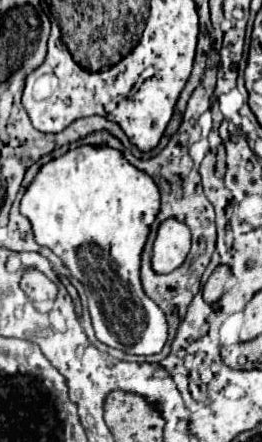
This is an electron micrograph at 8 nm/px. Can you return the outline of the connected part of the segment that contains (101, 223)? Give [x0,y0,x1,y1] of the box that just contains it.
[19,144,167,354]

